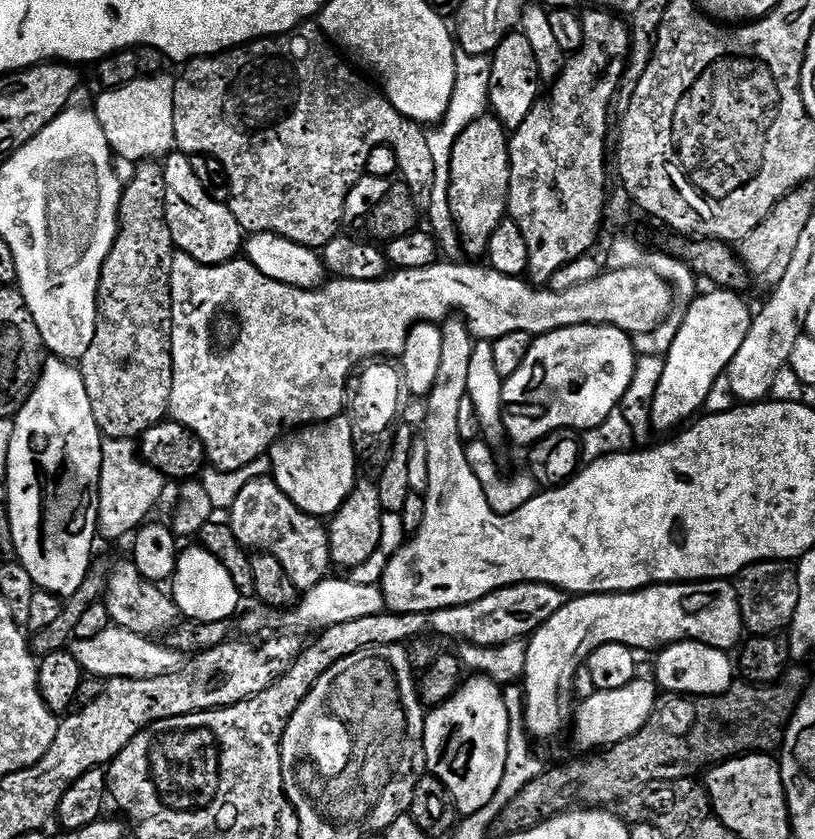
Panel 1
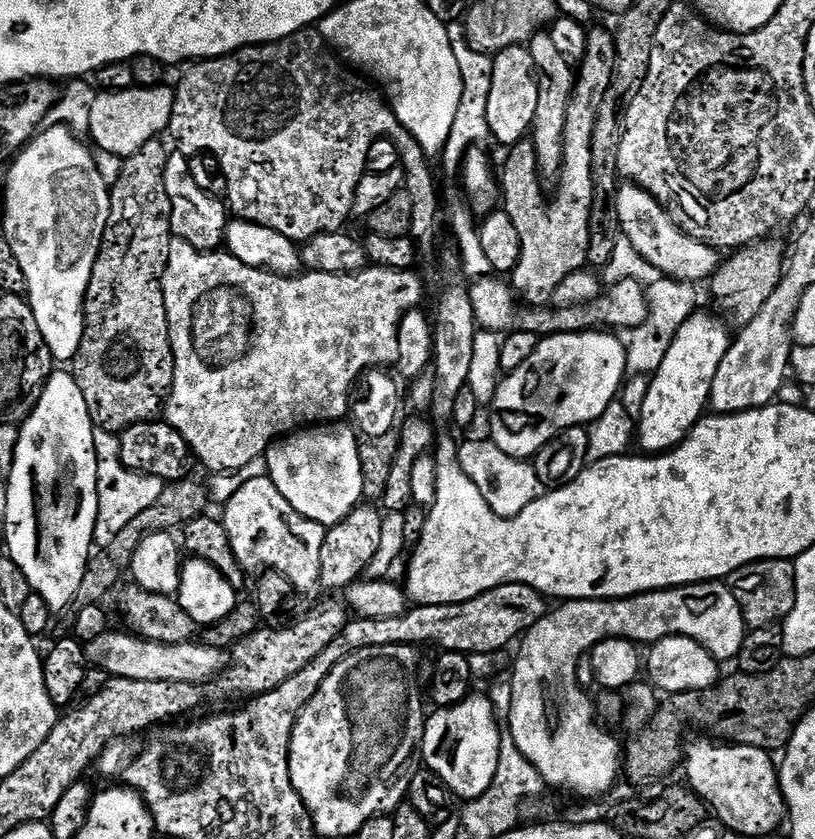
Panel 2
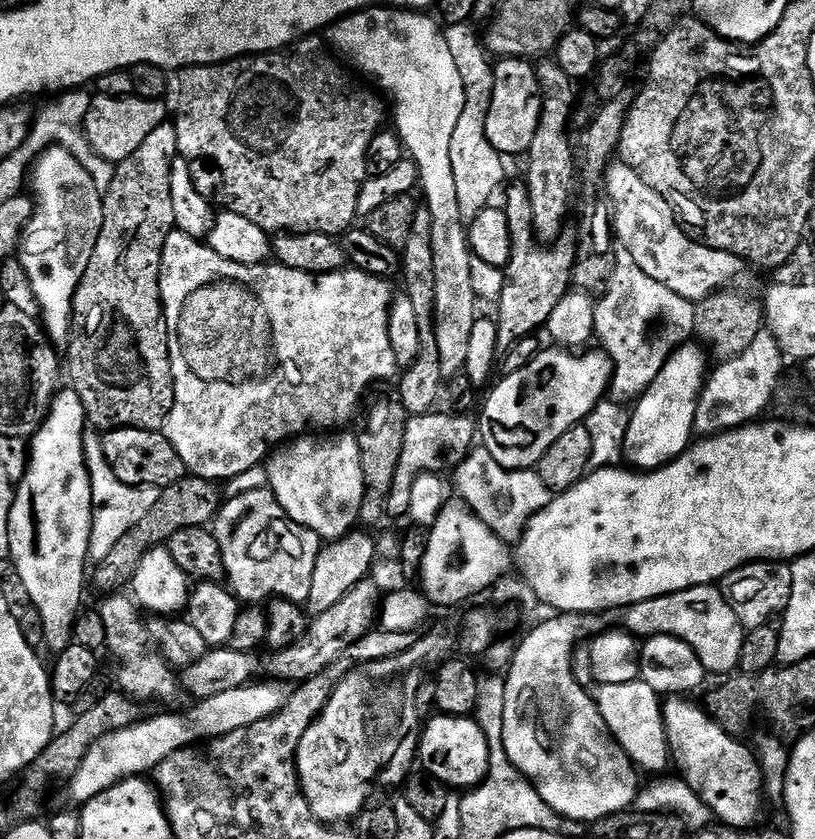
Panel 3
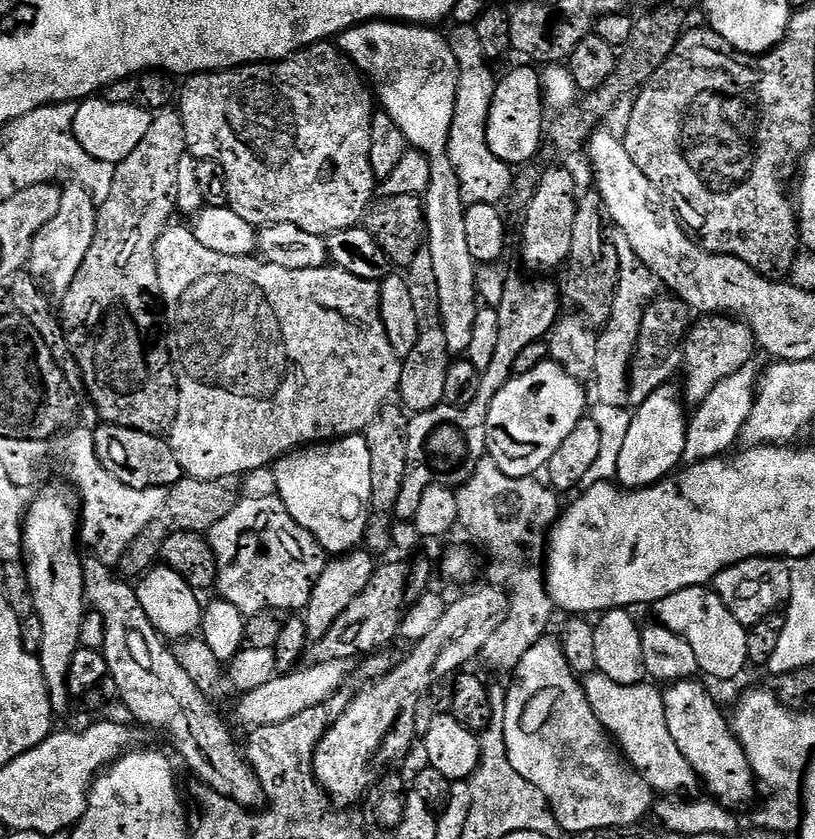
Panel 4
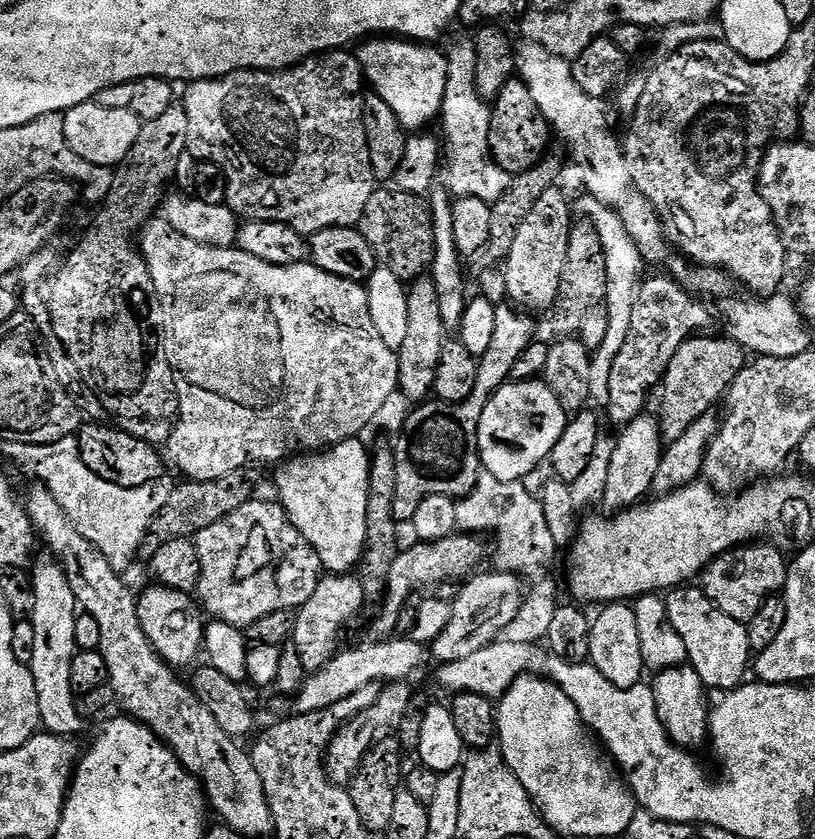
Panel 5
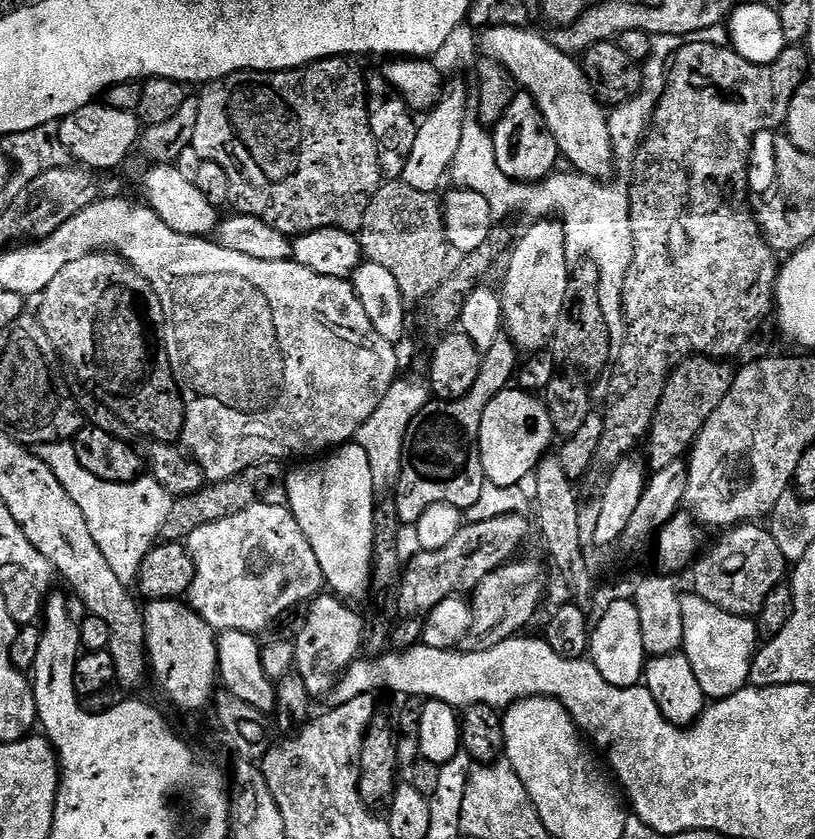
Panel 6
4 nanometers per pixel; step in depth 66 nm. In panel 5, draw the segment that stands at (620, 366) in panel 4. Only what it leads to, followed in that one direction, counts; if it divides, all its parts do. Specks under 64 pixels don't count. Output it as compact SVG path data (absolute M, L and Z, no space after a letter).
M584 194L579 202L576 202L577 213L583 215L591 223L599 234L603 244L604 253L607 254L607 308L608 308L608 332L604 346L593 353L590 368L590 396L589 399L595 404L606 406L610 400L610 375L614 366L614 359L621 353L626 338L629 337L630 322L633 311L640 297L640 287L644 281L644 267L646 261L638 250L636 243L630 238L629 232L622 222L621 216L610 207L606 207L600 200L591 194Z

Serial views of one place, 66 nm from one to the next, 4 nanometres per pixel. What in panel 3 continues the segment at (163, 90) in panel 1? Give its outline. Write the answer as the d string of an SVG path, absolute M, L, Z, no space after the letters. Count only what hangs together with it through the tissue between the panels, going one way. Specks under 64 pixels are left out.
M102 96L93 99L89 113L86 114L83 129L88 137L89 144L97 154L110 161L120 164L138 146L142 146L145 138L162 123L169 119L170 112L164 109L164 100L143 100L141 96Z

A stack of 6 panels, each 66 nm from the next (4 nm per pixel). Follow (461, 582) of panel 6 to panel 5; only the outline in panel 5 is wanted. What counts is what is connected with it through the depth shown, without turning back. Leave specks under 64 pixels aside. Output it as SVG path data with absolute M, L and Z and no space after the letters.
M453 534L441 540L421 542L412 549L399 551L390 569L388 590L378 608L380 613L372 620L371 639L376 642L393 639L397 609L415 592L427 590L426 588L432 588L435 584L448 584L452 579L456 579L456 582L469 579L484 560L484 544L480 540L483 539L476 534Z

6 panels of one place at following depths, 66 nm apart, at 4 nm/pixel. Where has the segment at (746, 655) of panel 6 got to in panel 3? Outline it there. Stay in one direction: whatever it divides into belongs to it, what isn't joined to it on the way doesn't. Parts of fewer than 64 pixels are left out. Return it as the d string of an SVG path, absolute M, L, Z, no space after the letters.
M703 584L697 588L687 588L631 604L629 608L623 609L624 624L639 638L673 636L686 642L694 654L698 654L705 673L735 673L740 663L746 630L738 622L738 614L734 614L727 595L718 589L719 587Z

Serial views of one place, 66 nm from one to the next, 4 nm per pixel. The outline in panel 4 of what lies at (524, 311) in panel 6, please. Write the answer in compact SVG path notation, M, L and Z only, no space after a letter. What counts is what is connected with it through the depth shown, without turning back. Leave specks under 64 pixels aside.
M552 168L549 172L546 170L540 172L540 181L538 182L538 186L536 187L536 193L534 194L534 198L530 202L530 206L524 209L522 213L522 219L524 219L524 229L521 230L520 236L520 256L524 259L524 264L528 268L533 268L533 273L536 274L552 274L548 272L552 272L557 268L557 270L563 269L565 265L568 263L568 255L570 254L570 241L574 238L574 214L576 213L576 206L578 203L578 191L576 192L576 180L571 176L570 173L567 172L564 168Z

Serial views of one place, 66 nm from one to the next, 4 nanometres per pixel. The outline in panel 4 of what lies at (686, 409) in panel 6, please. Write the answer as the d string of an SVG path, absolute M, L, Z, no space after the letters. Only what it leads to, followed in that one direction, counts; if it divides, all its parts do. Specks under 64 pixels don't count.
M704 314L697 320L700 321L697 324L695 321L689 327L688 334L682 341L682 396L692 406L701 404L706 394L710 394L710 390L714 390L714 386L722 382L722 378L730 378L730 374L742 370L742 366L753 363L752 355L758 352L758 345L750 326L739 319L727 314Z

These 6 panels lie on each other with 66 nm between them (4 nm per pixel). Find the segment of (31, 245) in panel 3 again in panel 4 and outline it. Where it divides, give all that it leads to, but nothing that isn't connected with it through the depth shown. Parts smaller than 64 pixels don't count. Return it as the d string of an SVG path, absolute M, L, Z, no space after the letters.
M75 182L69 185L68 189L65 187L61 191L58 214L34 238L26 265L32 277L56 298L63 297L64 292L70 290L74 274L82 270L82 262L86 262L86 254L90 250L90 242L94 242L96 229L98 205L82 185Z

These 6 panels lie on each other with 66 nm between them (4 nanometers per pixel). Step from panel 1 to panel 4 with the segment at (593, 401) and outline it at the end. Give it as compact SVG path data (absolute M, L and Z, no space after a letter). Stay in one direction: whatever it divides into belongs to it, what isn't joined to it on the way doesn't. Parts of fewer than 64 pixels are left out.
M546 359L534 370L521 376L513 376L498 390L494 402L490 402L488 411L488 425L486 426L487 455L502 470L502 474L510 474L510 478L532 478L536 471L543 469L550 458L554 458L554 450L562 446L562 442L570 435L570 430L578 426L578 422L585 419L586 409L589 407L588 396L584 393L585 385L576 380L562 366L553 360Z

